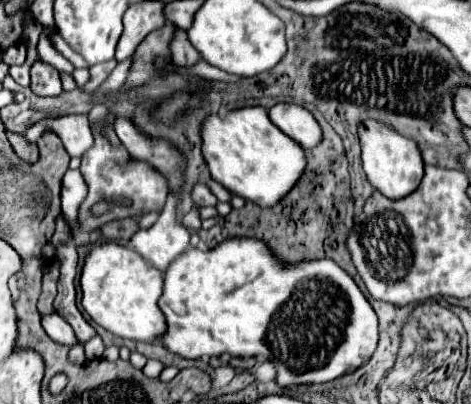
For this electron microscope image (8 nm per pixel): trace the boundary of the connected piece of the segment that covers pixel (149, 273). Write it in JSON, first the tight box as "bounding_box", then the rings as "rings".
{"bounding_box":[80,242,166,344],"rings":[[[116,242],[94,246],[84,262],[80,288],[82,308],[108,332],[148,344],[160,342],[160,338],[166,334],[166,318],[158,306],[164,292],[164,274],[136,254],[136,250]]]}

